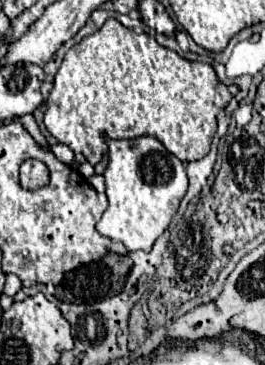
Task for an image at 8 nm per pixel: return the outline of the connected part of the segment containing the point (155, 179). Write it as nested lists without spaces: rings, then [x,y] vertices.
[[[136,137],[108,143],[110,163],[104,173],[106,197],[110,201],[96,229],[100,235],[118,241],[126,251],[150,251],[154,241],[168,229],[178,205],[188,189],[182,161],[166,151],[154,137]]]

